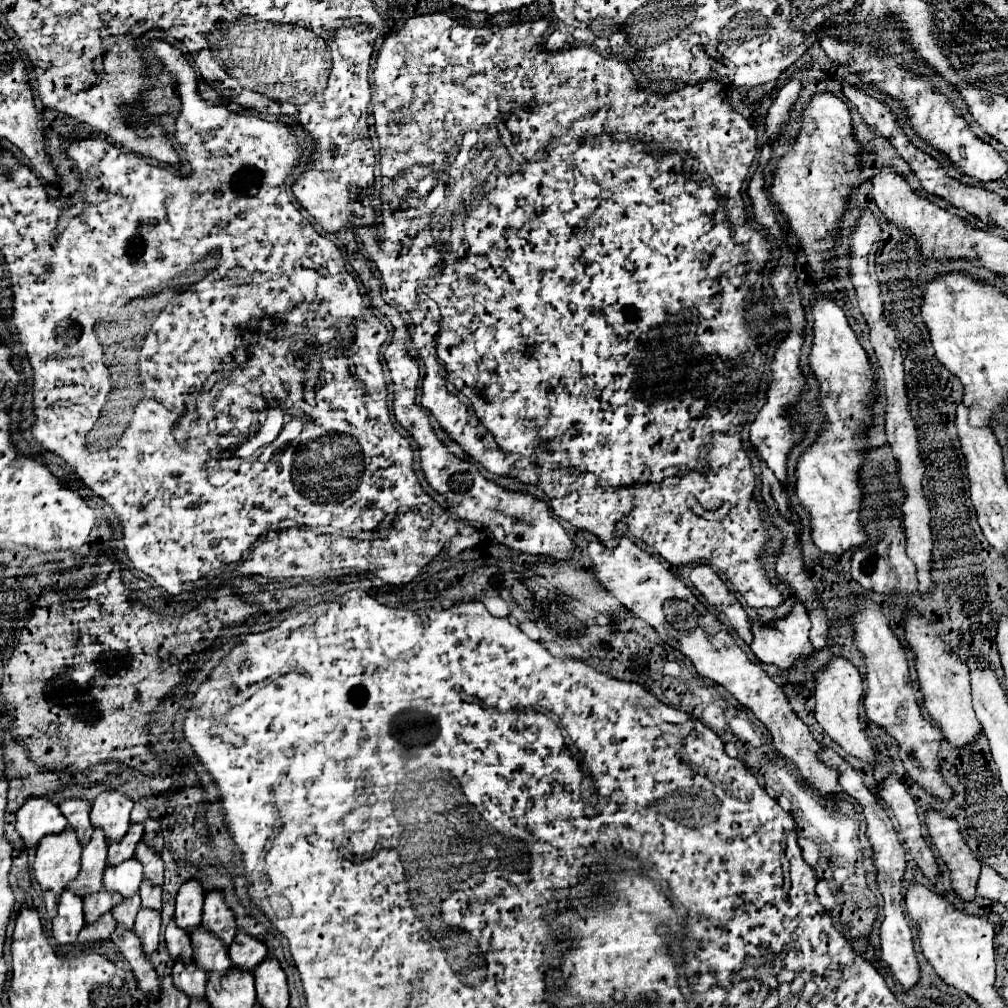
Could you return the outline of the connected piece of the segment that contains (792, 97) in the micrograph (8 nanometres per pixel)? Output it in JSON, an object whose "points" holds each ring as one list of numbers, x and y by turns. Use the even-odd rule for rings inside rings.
{"points":[[799,80,787,82,787,84,779,90,773,106,769,108,769,114,767,114,767,136,769,136,771,140,777,136,779,126,787,120,787,114,789,114,793,102,797,100,799,88,801,88,801,86,799,86]]}

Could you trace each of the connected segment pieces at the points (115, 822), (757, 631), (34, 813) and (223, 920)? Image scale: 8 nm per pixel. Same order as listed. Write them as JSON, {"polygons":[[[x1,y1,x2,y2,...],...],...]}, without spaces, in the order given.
{"polygons":[[[105,792,91,804,91,824,105,832,107,842,117,842,129,830,129,812,133,808,131,798,119,792]],[[795,602,793,610,783,618,777,618,765,626,757,626,755,622,751,622,751,632,753,632,751,650,765,664,775,664,777,668,789,668,797,658,805,658,813,652,813,646,809,642,809,628,811,622,807,618,805,606,801,602]],[[29,798,15,814,15,830,25,842,25,848,37,846,45,834,61,834,65,826,65,816,59,812,57,804,47,798]],[[209,892,205,896,205,908,203,908,203,922,205,930,209,930,213,936,217,936,225,946,229,946,237,934,235,916,223,902,219,892]]]}

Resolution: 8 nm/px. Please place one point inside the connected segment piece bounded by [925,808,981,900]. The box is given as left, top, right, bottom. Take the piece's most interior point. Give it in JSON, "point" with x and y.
{"point":[944,831]}

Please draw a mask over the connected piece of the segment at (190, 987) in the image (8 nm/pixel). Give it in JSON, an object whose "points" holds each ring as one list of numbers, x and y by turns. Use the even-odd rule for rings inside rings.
{"points":[[181,962,173,964,173,982,177,986,177,990,181,990,185,996,189,998,197,998,203,1000,205,998,205,984,207,984,207,976,203,970,197,970,197,966,183,966]]}

